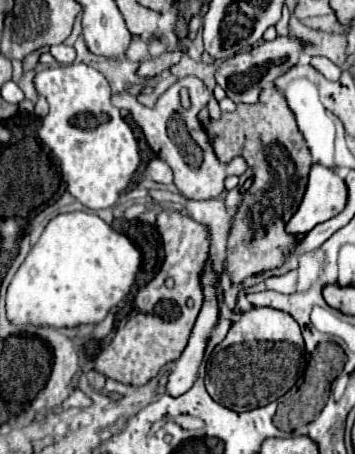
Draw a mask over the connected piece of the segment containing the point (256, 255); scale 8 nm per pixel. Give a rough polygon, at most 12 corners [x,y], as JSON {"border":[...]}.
{"border":[[286,98],[210,118],[254,182],[228,236],[232,282],[282,266],[310,150]]}

